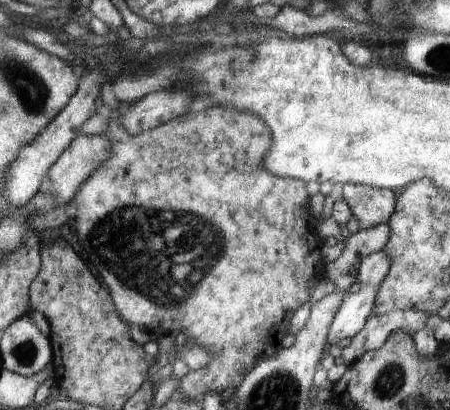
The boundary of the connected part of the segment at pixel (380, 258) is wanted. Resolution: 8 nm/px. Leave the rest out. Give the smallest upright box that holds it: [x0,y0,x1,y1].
[326,250,391,354]

